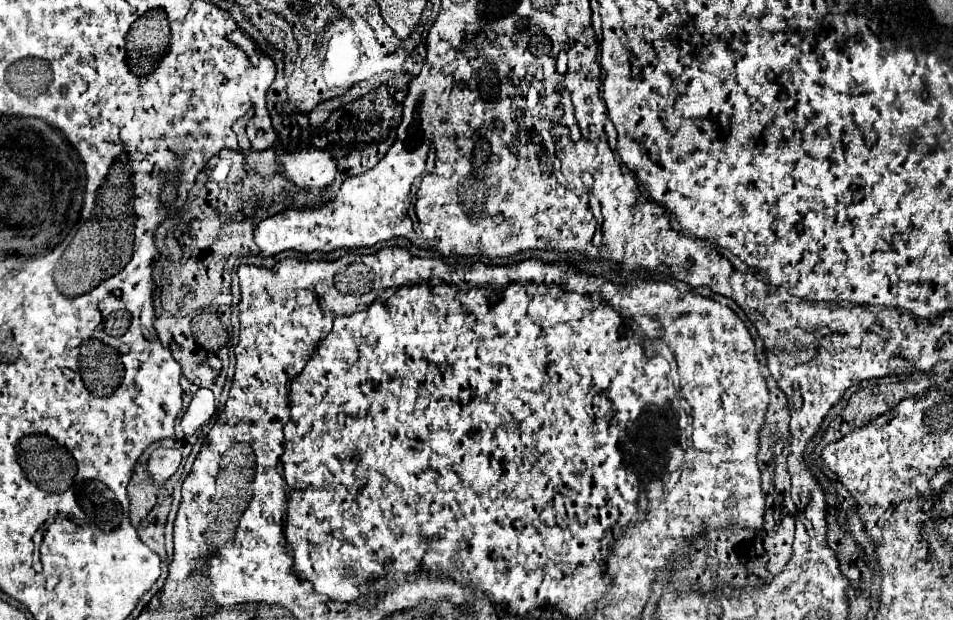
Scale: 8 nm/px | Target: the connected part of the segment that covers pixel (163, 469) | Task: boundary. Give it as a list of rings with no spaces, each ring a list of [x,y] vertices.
[[[159,447],[153,451],[151,459],[149,459],[149,473],[153,475],[155,483],[157,485],[163,485],[179,467],[181,463],[181,453],[177,449],[165,449],[165,447]]]

